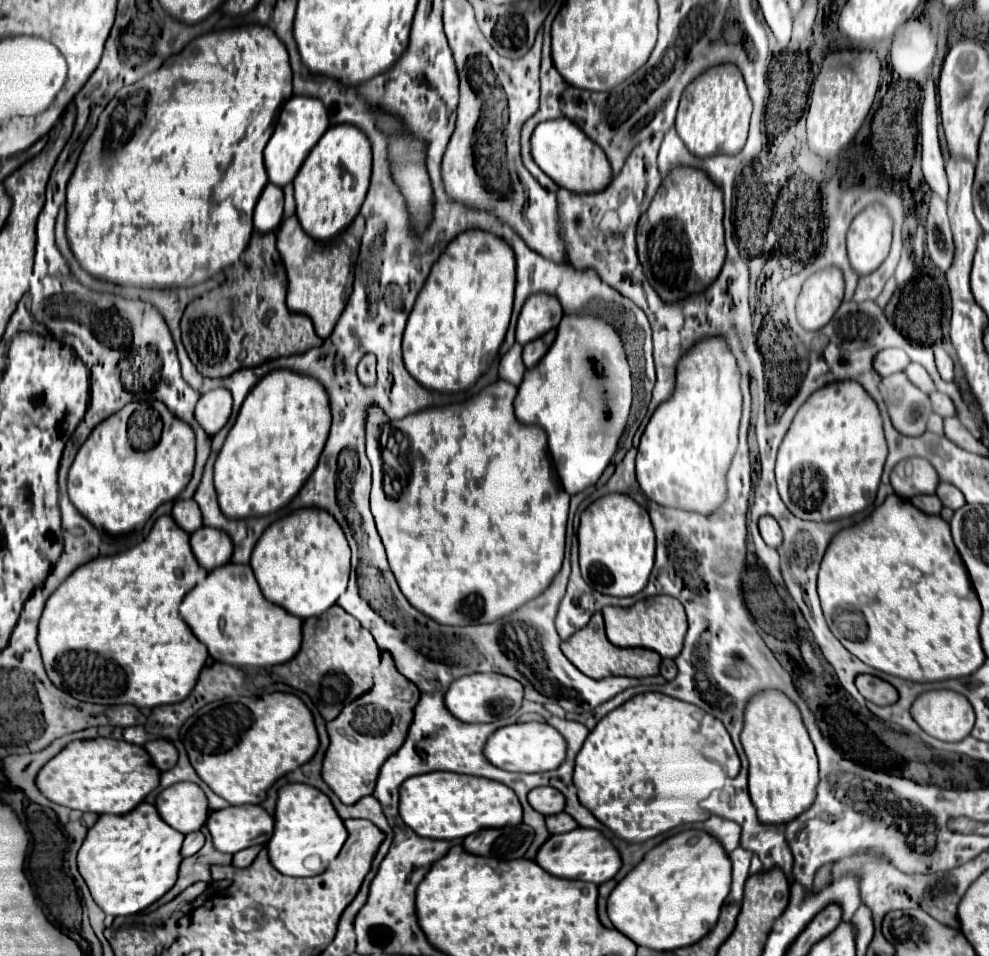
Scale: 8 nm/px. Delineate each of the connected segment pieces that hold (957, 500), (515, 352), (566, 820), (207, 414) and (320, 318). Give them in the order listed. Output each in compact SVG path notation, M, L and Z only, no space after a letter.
M940 483L938 489L936 489L936 495L938 495L938 499L942 501L944 507L950 507L954 511L960 509L966 503L964 495L954 485L950 485L950 483Z
M514 343L510 347L510 351L500 359L500 367L498 367L498 375L500 379L512 383L512 385L520 385L522 377L524 377L524 363L522 363L522 345Z
M556 813L556 815L548 815L546 817L546 827L550 831L550 835L554 833L568 833L572 829L578 827L578 823L574 823L574 819L568 813Z
M220 387L220 389L208 391L200 397L194 417L200 423L200 427L212 437L214 433L218 433L226 425L230 411L232 411L230 391Z
M296 217L284 219L276 231L278 251L282 255L282 261L284 261L284 267L288 273L288 297L286 297L288 309L294 313L308 315L314 323L318 337L322 337L322 339L326 339L332 333L338 317L342 315L342 309L346 307L350 291L352 291L354 263L356 263L358 245L360 245L360 241L352 229L354 227L350 225L342 235L336 237L334 259L330 253L326 253L326 247L324 247L324 251L320 251L318 243L302 231Z

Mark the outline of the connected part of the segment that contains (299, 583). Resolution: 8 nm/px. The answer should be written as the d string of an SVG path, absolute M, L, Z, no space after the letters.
M298 509L262 533L252 551L250 567L270 603L280 605L294 617L310 619L326 613L346 591L350 547L332 515L322 509Z

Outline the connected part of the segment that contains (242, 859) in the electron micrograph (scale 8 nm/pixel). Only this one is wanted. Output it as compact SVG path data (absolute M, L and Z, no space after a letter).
M256 845L256 847L248 847L248 849L242 849L238 853L234 853L234 859L232 859L232 865L234 867L248 867L254 857L258 855L258 851L262 849L262 845Z

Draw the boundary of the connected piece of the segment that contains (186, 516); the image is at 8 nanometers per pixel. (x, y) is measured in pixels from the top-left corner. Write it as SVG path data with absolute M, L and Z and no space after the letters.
M178 499L172 509L172 517L186 533L194 533L202 527L202 515L194 499Z

